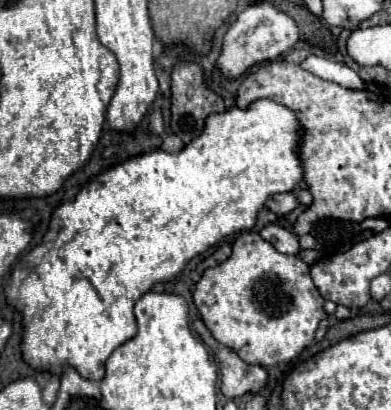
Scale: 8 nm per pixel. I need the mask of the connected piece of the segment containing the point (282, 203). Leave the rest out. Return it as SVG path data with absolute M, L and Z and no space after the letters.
M284 192L284 194L272 194L266 202L266 208L272 210L278 216L284 216L288 212L292 212L298 206L298 200L292 192Z

